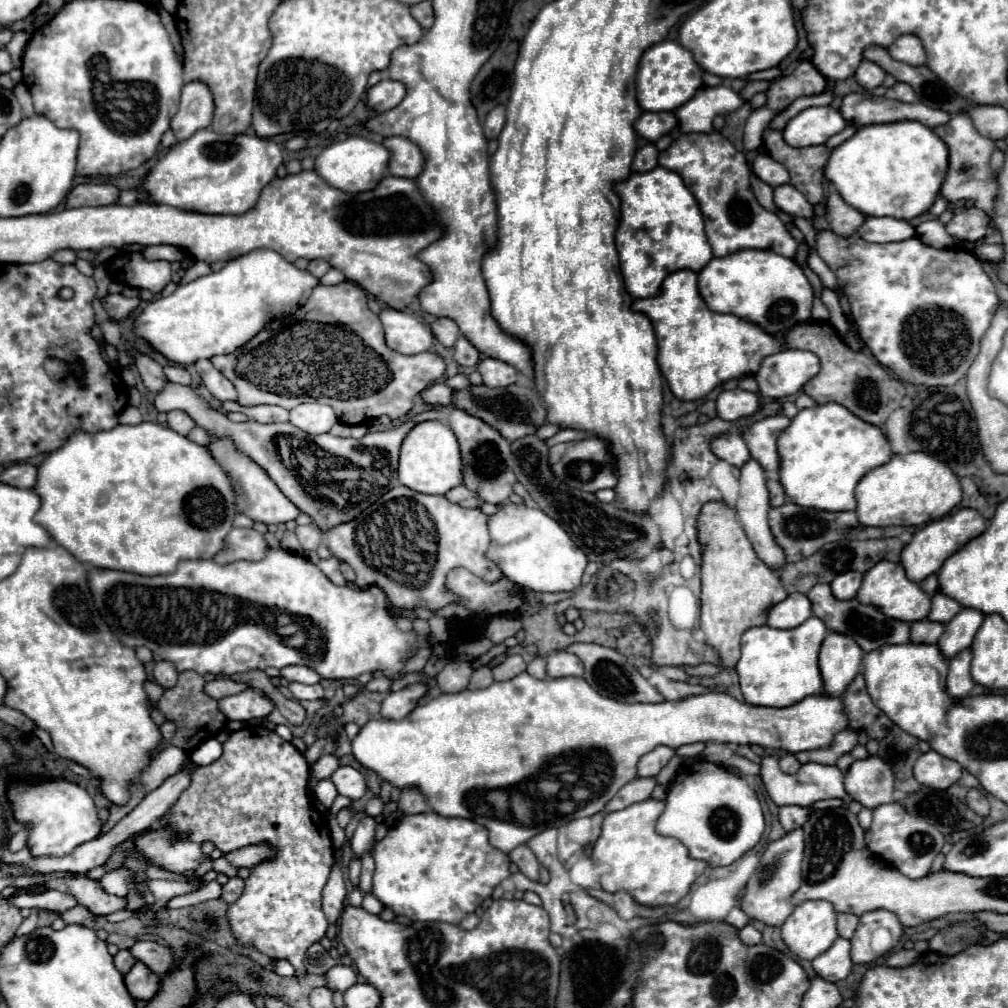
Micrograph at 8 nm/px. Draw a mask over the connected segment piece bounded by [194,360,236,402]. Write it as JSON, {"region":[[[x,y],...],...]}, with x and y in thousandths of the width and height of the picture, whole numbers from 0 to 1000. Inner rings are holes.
{"region":[[[196,357],[192,361],[192,365],[212,395],[216,395],[220,399],[234,397],[234,385],[230,385],[228,377],[218,367],[214,367],[208,357]]]}

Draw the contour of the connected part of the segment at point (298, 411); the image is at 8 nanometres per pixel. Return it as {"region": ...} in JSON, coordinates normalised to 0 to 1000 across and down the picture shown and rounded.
{"region":[[[298,401],[294,405],[288,407],[288,419],[302,427],[304,431],[321,431],[327,429],[327,425],[335,419],[333,411],[329,409],[329,405],[325,405],[325,401]]]}

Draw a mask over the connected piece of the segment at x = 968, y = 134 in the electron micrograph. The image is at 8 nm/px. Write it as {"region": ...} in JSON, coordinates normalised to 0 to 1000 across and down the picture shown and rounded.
{"region":[[[958,113],[944,115],[940,123],[927,127],[927,131],[940,145],[940,169],[938,169],[938,177],[933,187],[933,194],[944,202],[952,198],[964,198],[968,206],[976,208],[982,214],[980,224],[986,226],[986,202],[988,202],[988,192],[990,192],[990,177],[986,169],[982,167],[982,157],[988,149],[986,139],[974,135],[966,127],[964,117]]]}

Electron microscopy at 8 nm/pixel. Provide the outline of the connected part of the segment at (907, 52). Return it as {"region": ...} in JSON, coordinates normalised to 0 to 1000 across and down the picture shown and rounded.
{"region":[[[895,34],[885,46],[881,46],[881,52],[887,60],[905,63],[905,65],[915,65],[919,63],[919,52],[911,36],[907,34]]]}

